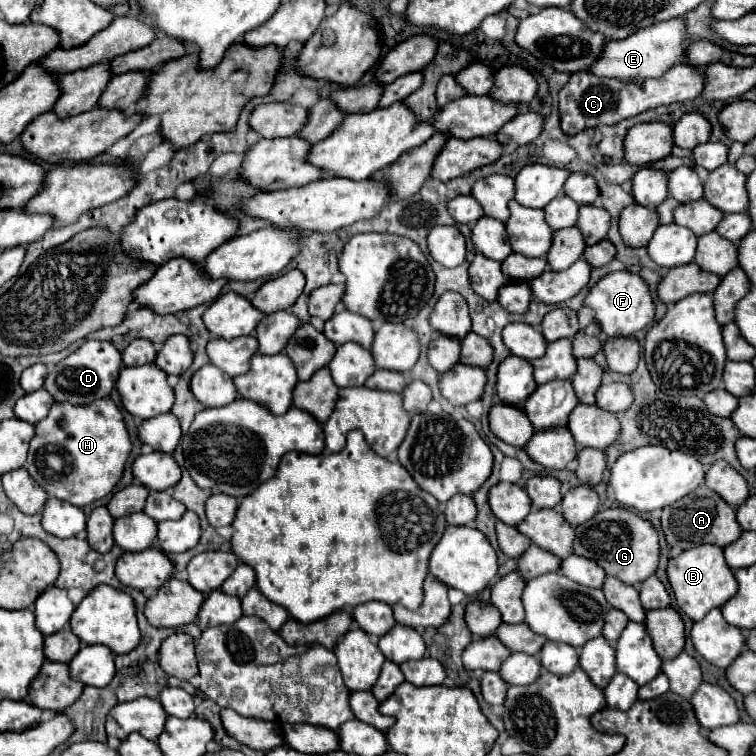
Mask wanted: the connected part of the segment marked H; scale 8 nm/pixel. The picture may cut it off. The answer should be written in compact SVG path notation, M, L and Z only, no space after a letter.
M104 397L92 405L54 403L48 417L36 423L36 435L30 441L26 469L32 479L52 497L86 507L116 487L132 451L126 421L118 405Z

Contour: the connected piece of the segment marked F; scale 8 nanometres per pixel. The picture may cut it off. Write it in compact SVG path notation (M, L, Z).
M630 271L610 273L604 279L600 279L586 295L584 305L596 311L596 321L600 323L602 333L608 337L634 335L636 331L646 329L654 321L654 313L656 313L656 305L646 281Z

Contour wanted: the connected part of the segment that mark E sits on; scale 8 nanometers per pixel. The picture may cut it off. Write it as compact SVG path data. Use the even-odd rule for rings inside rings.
M672 19L656 23L648 29L640 29L632 37L622 41L608 41L604 43L604 53L600 53L600 61L592 65L592 73L602 77L616 77L620 81L644 81L648 77L662 77L672 65L684 61L684 19Z

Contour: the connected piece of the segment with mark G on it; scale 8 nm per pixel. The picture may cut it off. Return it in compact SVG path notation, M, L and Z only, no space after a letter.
M614 507L598 511L590 521L576 527L574 553L598 563L602 569L606 569L606 575L612 575L626 585L636 585L654 575L658 569L660 545L658 533L648 519L630 509Z

